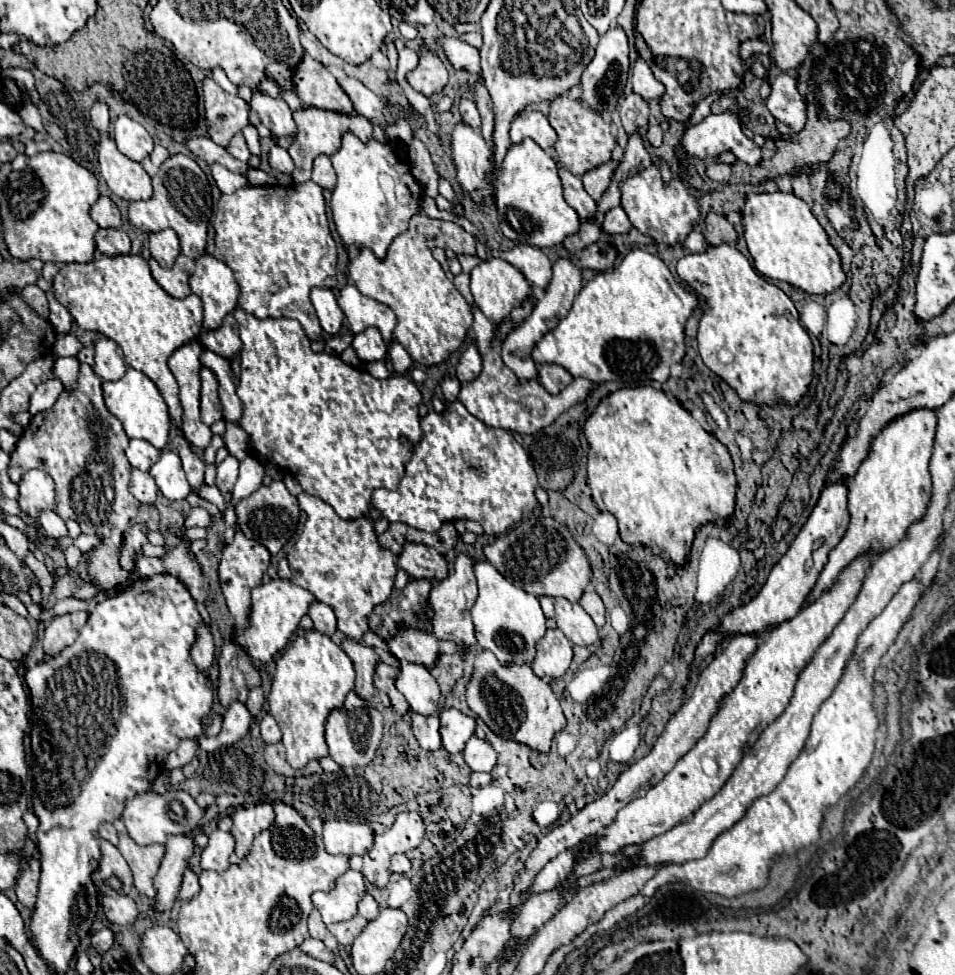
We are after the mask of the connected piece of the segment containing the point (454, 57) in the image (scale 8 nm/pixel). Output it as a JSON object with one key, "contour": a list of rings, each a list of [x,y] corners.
{"contour":[[[441,38],[441,48],[445,50],[445,56],[451,60],[453,68],[463,68],[471,74],[481,74],[481,62],[479,62],[479,50],[469,46],[467,42],[459,38]]]}

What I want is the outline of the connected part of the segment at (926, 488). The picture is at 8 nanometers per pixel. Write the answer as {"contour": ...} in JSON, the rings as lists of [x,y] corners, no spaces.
{"contour":[[[913,408],[907,414],[891,420],[871,442],[869,454],[859,466],[855,478],[849,482],[849,514],[851,524],[845,538],[837,544],[837,550],[829,554],[829,562],[825,564],[813,592],[809,594],[809,602],[817,598],[823,590],[833,586],[835,576],[857,556],[863,552],[881,554],[895,546],[905,530],[925,514],[925,506],[931,494],[929,482],[929,458],[933,450],[937,426],[937,410],[931,408]]]}

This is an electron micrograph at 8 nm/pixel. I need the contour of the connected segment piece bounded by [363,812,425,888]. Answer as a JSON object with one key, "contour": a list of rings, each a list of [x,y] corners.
{"contour":[[[405,812],[395,818],[395,824],[385,834],[375,836],[375,844],[363,856],[363,876],[377,888],[389,882],[391,856],[409,852],[421,844],[425,834],[423,820],[417,812]]]}

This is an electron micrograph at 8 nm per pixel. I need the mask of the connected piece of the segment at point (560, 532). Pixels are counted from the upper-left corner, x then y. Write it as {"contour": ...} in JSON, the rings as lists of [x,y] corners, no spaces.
{"contour":[[[539,518],[523,520],[511,532],[499,536],[491,544],[485,544],[483,556],[507,580],[533,596],[563,596],[569,602],[579,602],[591,580],[591,566],[583,548],[573,540],[565,526],[551,518],[545,518],[545,524]]]}

